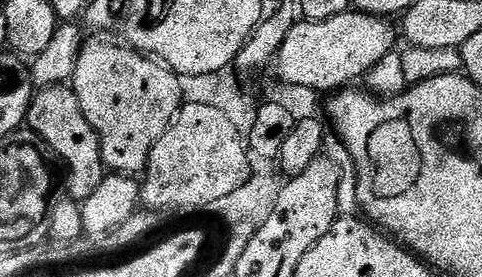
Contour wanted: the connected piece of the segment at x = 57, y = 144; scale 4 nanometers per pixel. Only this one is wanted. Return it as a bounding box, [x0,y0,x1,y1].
[26,84,108,201]

